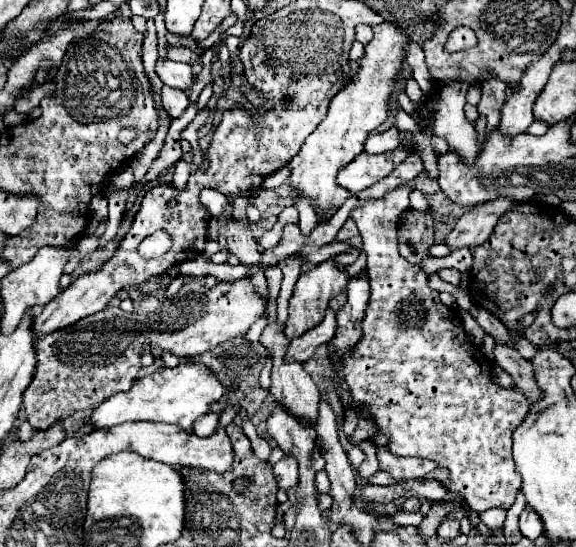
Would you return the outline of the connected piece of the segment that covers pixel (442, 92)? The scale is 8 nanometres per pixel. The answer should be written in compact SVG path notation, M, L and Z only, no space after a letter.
M445 83L437 87L437 111L433 113L429 121L429 129L433 135L439 135L447 139L449 149L461 155L467 165L473 165L479 143L477 143L477 133L471 121L465 119L463 107L465 107L465 95L467 95L469 83Z

